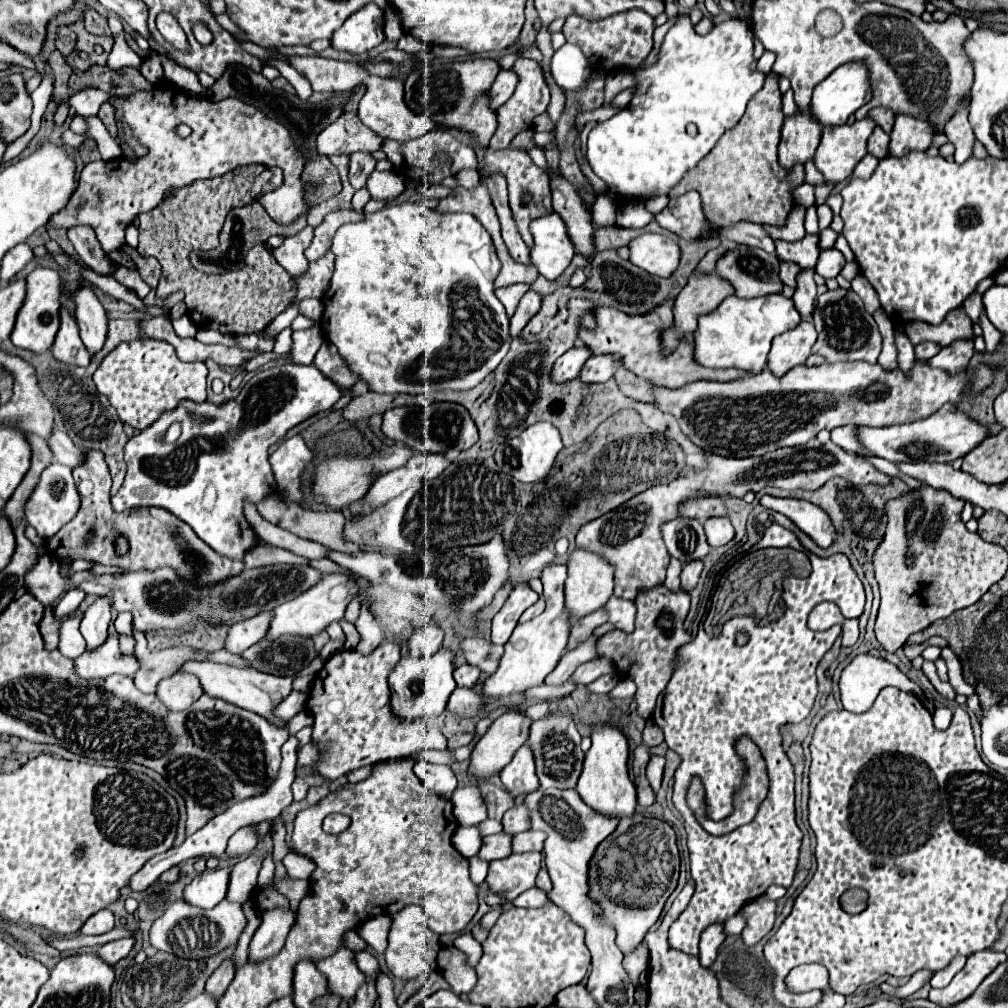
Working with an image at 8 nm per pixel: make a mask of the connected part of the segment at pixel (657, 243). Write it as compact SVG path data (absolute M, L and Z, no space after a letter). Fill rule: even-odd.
M641 234L629 244L631 262L641 270L669 278L679 266L679 244L677 240L665 238L661 234Z

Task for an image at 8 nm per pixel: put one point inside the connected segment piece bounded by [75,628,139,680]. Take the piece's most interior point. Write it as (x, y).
(107, 659)

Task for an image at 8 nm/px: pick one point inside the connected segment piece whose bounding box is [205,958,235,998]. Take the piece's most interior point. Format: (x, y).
(217, 984)

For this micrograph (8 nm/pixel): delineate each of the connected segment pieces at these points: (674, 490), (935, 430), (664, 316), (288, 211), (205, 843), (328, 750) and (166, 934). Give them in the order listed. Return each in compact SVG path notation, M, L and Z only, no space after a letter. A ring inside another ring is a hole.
M811 438L807 444L801 446L777 448L759 458L721 458L709 454L705 468L697 470L685 466L671 484L653 486L627 500L619 508L603 514L601 518L587 522L577 534L577 546L587 548L589 552L599 552L599 556L607 556L607 560L615 564L613 594L625 600L635 600L641 592L647 592L665 580L669 556L661 538L661 526L679 516L679 504L689 502L701 494L719 498L743 498L747 492L757 494L765 486L785 490L817 490L833 476L845 478L853 486L870 483L886 486L890 482L888 475L877 470L865 458L847 452L833 442L821 444L817 438Z
M945 404L939 412L931 414L925 420L895 424L887 428L859 428L859 440L867 446L867 450L891 462L955 462L957 458L977 448L989 434L991 432L987 428L951 404Z
M667 302L655 308L655 312L649 312L647 316L627 316L623 312L615 312L613 308L599 308L595 312L597 318L597 328L595 330L579 330L579 338L583 344L591 350L593 356L599 354L611 354L615 356L623 368L635 372L641 378L647 378L651 382L663 384L667 388L679 388L681 384L689 384L695 380L735 380L745 376L747 372L739 370L711 370L695 364L691 360L691 346L687 340L679 340L679 346L671 354L663 354L663 344L661 344L661 332L673 324L673 312L667 310Z
M169 82L157 84L153 92L135 92L129 96L129 100L111 100L117 112L123 114L123 120L131 126L133 136L139 138L141 144L149 148L149 154L139 157L137 162L130 162L125 158L118 158L115 161L96 161L84 166L79 180L79 188L75 196L71 198L71 204L59 214L55 214L49 224L53 228L73 228L73 226L91 226L97 234L97 240L105 252L115 252L123 246L123 236L125 228L133 224L133 220L141 212L149 212L151 208L157 208L165 196L175 190L193 184L195 180L207 180L207 178L217 178L223 176L225 172L231 172L237 166L243 164L263 164L263 166L279 166L283 170L283 184L267 192L259 198L261 206L267 210L267 214L281 226L289 226L295 218L301 214L309 212L309 204L305 202L305 182L301 180L305 158L299 152L299 148L293 144L289 130L281 126L277 120L267 118L261 110L257 110L251 104L245 104L237 98L227 98L221 102L213 102L207 98L191 98L189 94L177 90ZM179 124L187 124L191 128L191 136L179 138L175 136L175 128Z
M289 736L289 740L283 744L283 760L281 760L281 766L279 766L279 772L277 772L277 778L275 782L263 792L263 794L257 794L257 796L251 796L247 800L241 800L233 806L229 806L225 812L217 814L215 818L211 818L201 830L197 830L195 834L191 834L181 846L175 846L163 854L157 854L151 858L151 862L147 862L137 874L133 874L129 878L129 888L135 890L135 892L141 892L145 888L149 888L157 878L159 874L163 874L167 868L175 866L175 864L181 864L183 860L189 860L189 858L197 858L197 856L207 856L207 858L213 858L213 856L219 856L225 852L225 846L227 846L227 840L243 826L249 826L249 824L259 824L263 820L275 820L279 818L281 810L285 806L289 806L293 802L293 796L291 796L291 784L295 780L295 766L297 766L297 754L295 754L295 748L297 748L297 738L295 736Z
M383 642L379 644L369 656L361 656L353 650L343 650L331 656L321 672L317 674L306 707L314 717L312 741L321 748L321 762L317 770L325 774L327 778L339 778L347 772L361 768L361 766L373 766L385 760L395 758L411 758L415 754L421 754L423 750L445 750L447 740L437 728L437 724L431 718L421 720L403 720L391 712L389 706L389 686L387 686L387 672L399 662L399 644L397 642Z
M181 898L181 900L175 900L163 912L163 916L159 916L151 924L149 936L151 936L151 944L157 950L173 952L179 958L203 958L203 956L213 956L215 952L221 952L231 944L237 944L237 938L243 932L245 924L247 924L247 920L243 916L241 904L237 904L237 902L223 900L215 908L203 910L203 908L195 908L195 906L187 904Z

